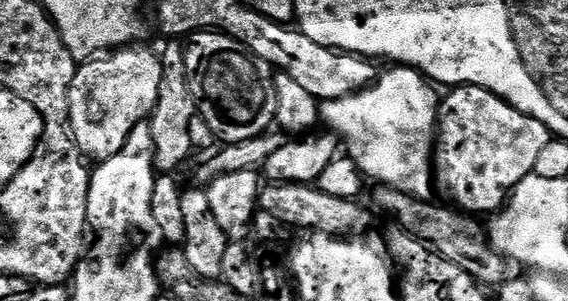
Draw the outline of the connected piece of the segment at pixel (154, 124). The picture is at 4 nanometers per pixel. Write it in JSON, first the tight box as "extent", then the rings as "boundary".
{"extent":[148,42,196,174],"boundary":[[[170,42],[166,49],[161,49],[162,73],[160,74],[160,94],[154,107],[154,111],[148,117],[148,123],[152,130],[152,142],[154,143],[154,167],[159,173],[174,174],[177,168],[189,158],[195,151],[191,139],[191,121],[196,115],[194,95],[190,89],[190,72],[186,68],[186,49],[181,43]]]}

